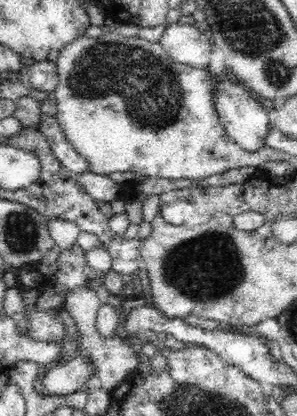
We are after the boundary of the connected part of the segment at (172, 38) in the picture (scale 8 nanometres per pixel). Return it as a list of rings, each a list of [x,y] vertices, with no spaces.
[[[188,21],[184,24],[168,25],[159,42],[164,51],[173,59],[174,62],[186,64],[195,68],[206,68],[209,64],[212,44],[204,38],[203,32],[194,26],[194,21]]]

